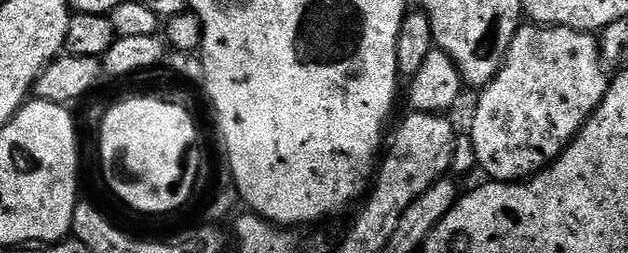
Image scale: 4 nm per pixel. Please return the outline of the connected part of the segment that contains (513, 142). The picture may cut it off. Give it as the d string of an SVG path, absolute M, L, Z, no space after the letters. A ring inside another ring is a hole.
M521 25L518 33L514 33L514 41L510 41L510 49L506 53L504 64L500 67L500 72L489 81L487 87L479 92L480 100L477 101L476 108L472 111L472 132L470 132L470 138L472 148L476 154L476 167L479 170L484 170L488 174L487 178L489 180L498 183L527 181L537 171L542 171L545 167L551 167L552 162L571 145L573 137L584 128L586 121L598 109L598 105L602 105L609 86L610 71L604 60L600 57L600 40L593 32L579 31L578 29L570 29L569 27Z

